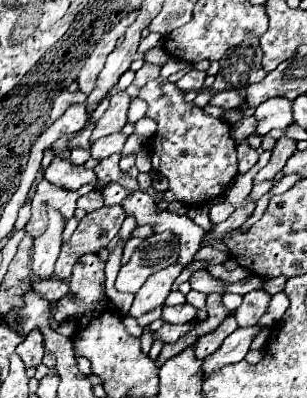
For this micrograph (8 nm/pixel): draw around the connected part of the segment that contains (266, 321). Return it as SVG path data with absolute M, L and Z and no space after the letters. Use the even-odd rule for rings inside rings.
M277 293L277 295L273 295L273 299L271 299L271 305L269 305L269 311L259 319L259 323L261 325L275 325L281 317L283 317L283 313L287 311L287 307L289 307L289 297L287 297L287 293Z

